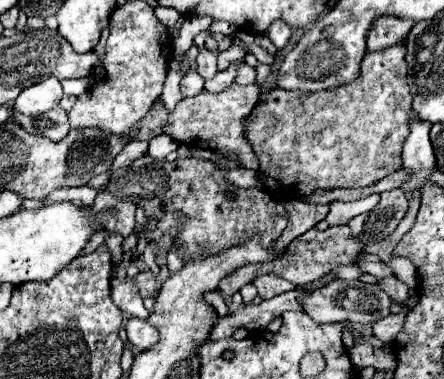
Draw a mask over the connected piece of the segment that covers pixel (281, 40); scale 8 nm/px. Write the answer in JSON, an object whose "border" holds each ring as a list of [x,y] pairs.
{"border":[[[276,20],[270,28],[268,28],[268,38],[272,40],[272,44],[282,50],[288,42],[290,42],[290,36],[292,36],[292,28],[288,24],[284,24],[284,20]]]}

